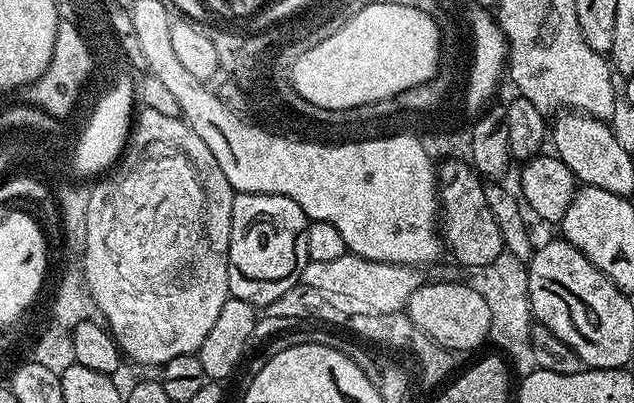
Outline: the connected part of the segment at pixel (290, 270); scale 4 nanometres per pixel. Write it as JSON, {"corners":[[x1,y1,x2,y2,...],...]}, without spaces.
{"corners":[[238,192,231,210,229,235,229,294,254,306,268,306,301,283,301,275,310,259,307,254,307,230,310,219,291,198]]}

